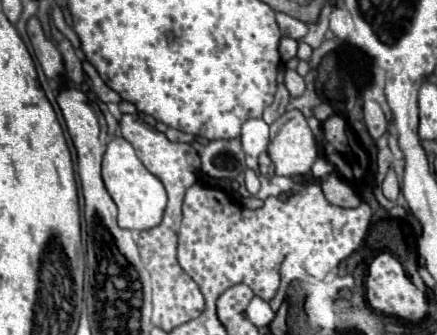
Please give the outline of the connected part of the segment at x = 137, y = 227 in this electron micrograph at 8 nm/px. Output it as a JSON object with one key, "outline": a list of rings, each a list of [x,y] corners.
{"outline":[[[114,137],[108,143],[104,161],[102,161],[102,179],[104,185],[118,205],[118,225],[132,231],[148,231],[160,225],[166,209],[166,189],[162,181],[144,169],[144,163],[138,159],[134,147],[124,137]]]}

